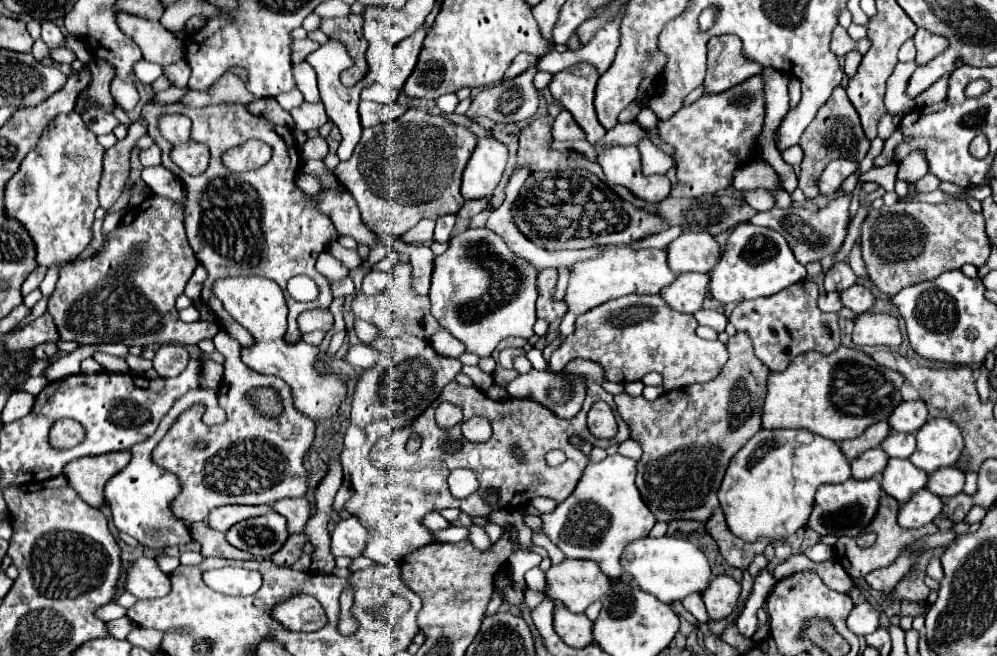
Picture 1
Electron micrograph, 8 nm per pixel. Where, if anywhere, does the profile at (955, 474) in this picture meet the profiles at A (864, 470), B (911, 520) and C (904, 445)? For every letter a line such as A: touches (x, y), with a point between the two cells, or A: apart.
A: apart
B: touches (933, 493)
C: apart

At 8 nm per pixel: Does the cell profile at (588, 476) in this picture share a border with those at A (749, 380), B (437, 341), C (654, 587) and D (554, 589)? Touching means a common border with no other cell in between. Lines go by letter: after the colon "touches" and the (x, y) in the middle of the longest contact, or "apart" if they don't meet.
A: touches (640, 494)
B: apart
C: touches (623, 551)
D: touches (592, 561)

